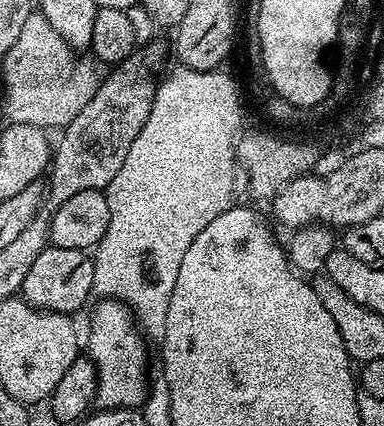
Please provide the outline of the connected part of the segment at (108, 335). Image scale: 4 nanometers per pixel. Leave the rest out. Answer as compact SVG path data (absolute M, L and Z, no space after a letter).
M114 300L96 301L95 311L91 314L91 327L85 334L85 354L95 365L97 380L95 381L94 401L104 410L129 410L142 407L149 393L149 376L129 374L129 324L137 324L132 311L121 302Z

